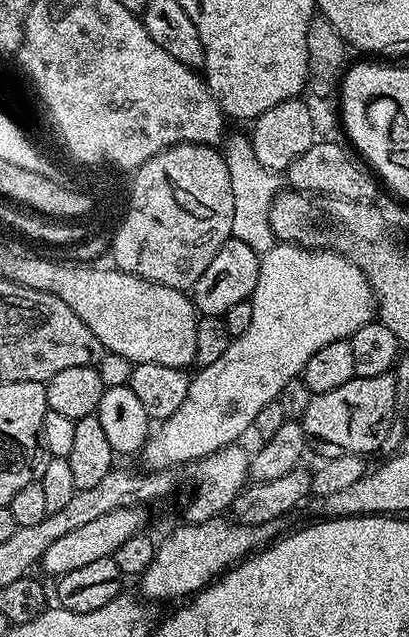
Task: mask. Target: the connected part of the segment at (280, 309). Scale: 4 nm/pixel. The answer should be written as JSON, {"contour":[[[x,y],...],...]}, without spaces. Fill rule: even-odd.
{"contour":[[[275,242],[267,253],[260,255],[257,286],[250,301],[253,322],[249,322],[245,334],[234,337],[229,350],[225,350],[217,362],[199,368],[197,374],[191,376],[189,394],[185,394],[185,402],[181,402],[177,414],[162,421],[148,436],[141,453],[148,469],[175,470],[178,464],[189,466],[217,450],[242,441],[242,436],[254,429],[257,413],[264,406],[269,406],[269,402],[279,399],[285,384],[302,373],[317,350],[329,346],[329,342],[334,340],[350,338],[362,324],[372,323],[377,316],[371,283],[351,260],[324,248],[302,248],[282,242]]]}

